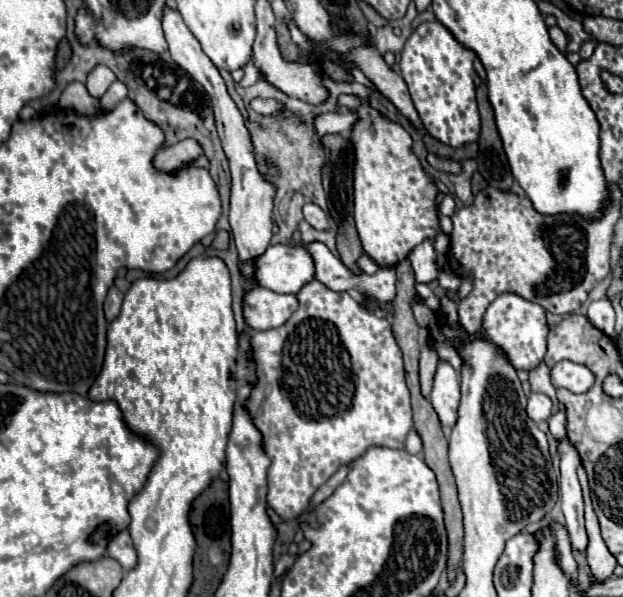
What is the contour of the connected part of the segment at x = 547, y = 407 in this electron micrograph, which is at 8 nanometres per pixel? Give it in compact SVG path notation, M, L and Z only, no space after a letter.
M533 392L527 400L527 416L533 420L533 422L541 422L541 420L547 420L551 416L551 410L553 410L553 402L547 394L543 392Z

